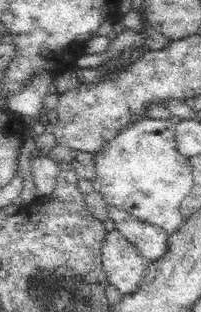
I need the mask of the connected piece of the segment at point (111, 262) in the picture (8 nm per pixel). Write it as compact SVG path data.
M116 229L106 235L101 254L102 269L109 284L113 284L121 296L133 294L141 286L151 262Z

